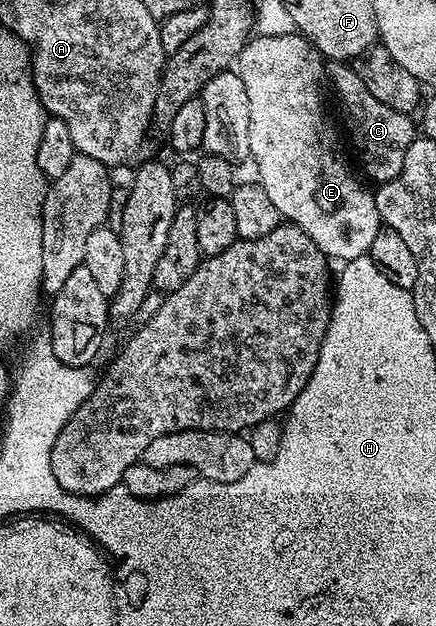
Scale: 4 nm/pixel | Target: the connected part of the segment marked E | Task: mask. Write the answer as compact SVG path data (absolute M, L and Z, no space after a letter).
M297 32L287 34L286 36L259 36L249 37L248 43L242 48L238 59L238 73L242 84L246 84L246 96L250 99L250 158L254 163L256 161L256 170L260 173L258 177L259 185L263 186L266 196L270 196L270 201L274 204L274 208L278 208L281 219L287 220L291 225L302 228L302 232L306 232L306 236L310 236L320 245L321 250L328 255L329 259L336 260L340 258L341 263L349 262L355 258L362 258L368 254L370 244L374 244L374 236L378 236L378 232L382 228L380 213L376 207L376 195L367 185L360 186L361 179L348 171L348 166L344 163L344 158L339 154L340 138L336 135L336 130L332 127L332 122L328 119L328 114L324 111L324 94L320 91L320 77L325 77L326 66L322 61L322 55L311 46L307 38L303 34Z

